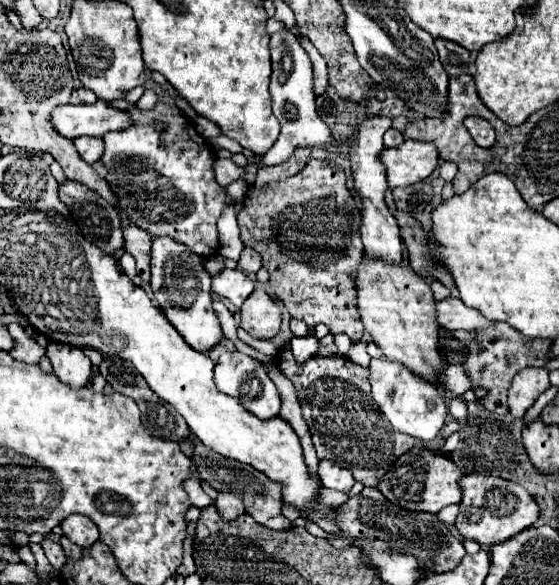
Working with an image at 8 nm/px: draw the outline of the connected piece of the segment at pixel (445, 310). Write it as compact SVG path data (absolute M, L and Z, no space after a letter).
M448 297L440 301L436 311L438 311L440 327L450 329L450 331L454 329L474 331L474 329L480 329L482 325L494 325L494 321L482 317L478 309L468 309L468 305L464 305L464 301L458 297Z

